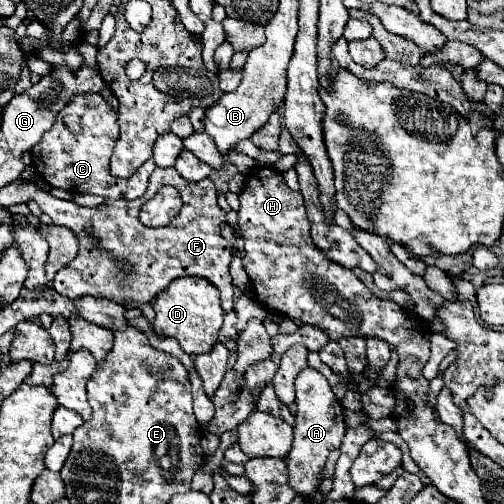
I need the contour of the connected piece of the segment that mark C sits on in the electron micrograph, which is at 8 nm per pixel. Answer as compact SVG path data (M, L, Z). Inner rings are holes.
M78 94L60 112L54 126L42 136L42 140L30 150L32 164L40 178L50 186L62 188L70 194L96 194L104 198L142 198L148 186L148 178L156 168L150 158L130 178L116 178L110 174L110 156L118 140L116 112L100 94Z

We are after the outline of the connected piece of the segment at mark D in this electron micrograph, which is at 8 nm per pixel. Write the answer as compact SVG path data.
M184 276L170 282L170 286L154 298L152 306L156 310L156 320L152 322L152 328L156 332L176 338L184 352L202 354L216 344L224 312L220 306L220 290L206 278Z

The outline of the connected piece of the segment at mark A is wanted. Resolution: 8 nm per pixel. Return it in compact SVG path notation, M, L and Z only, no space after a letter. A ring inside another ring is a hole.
M311 367L300 372L296 378L296 404L298 404L298 412L296 412L296 426L294 426L294 444L286 458L288 480L290 480L288 484L298 496L308 498L316 494L320 488L324 462L328 454L340 448L344 440L344 434L346 434L344 408L334 396L328 380Z

